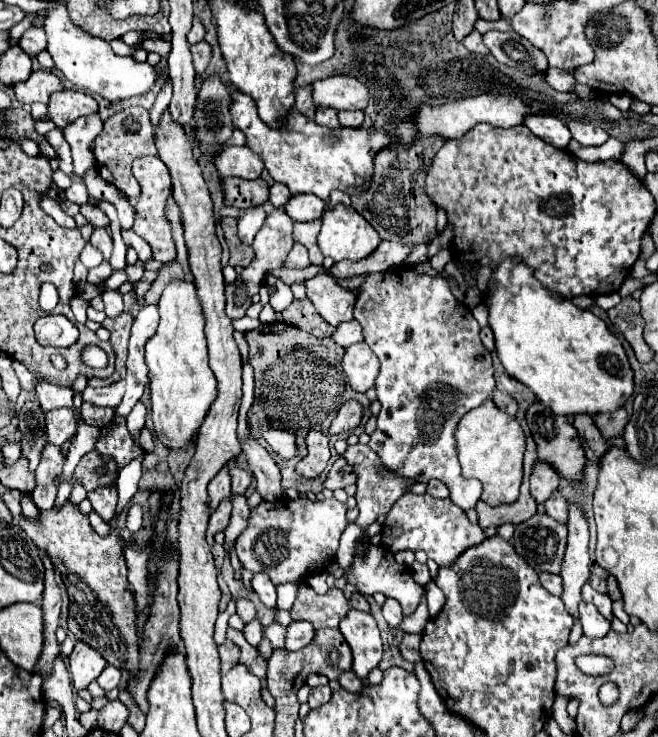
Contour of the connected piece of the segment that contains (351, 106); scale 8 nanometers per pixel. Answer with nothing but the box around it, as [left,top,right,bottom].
[313,76,369,110]

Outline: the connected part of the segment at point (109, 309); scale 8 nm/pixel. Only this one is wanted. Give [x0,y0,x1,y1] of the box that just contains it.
[103,290,123,318]

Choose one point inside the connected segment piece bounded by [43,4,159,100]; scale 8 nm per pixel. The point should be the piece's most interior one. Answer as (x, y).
(89, 62)

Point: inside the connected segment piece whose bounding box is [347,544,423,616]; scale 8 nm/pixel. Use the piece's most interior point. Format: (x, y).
(378, 572)

